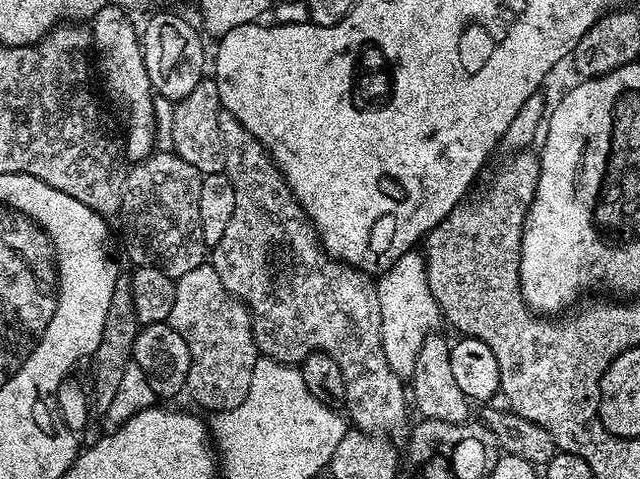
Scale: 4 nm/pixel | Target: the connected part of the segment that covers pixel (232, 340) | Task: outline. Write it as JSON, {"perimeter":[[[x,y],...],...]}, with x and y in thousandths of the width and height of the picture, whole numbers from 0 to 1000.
{"perimeter":[[[317,553],[300,562],[300,570],[288,570],[275,585],[275,630],[269,637],[269,653],[264,662],[264,678],[269,687],[275,687],[275,695],[281,695],[281,704],[288,704],[288,712],[294,718],[294,737],[297,739],[297,768],[294,770],[294,787],[291,789],[289,814],[297,816],[297,825],[316,850],[323,850],[323,860],[355,858],[356,854],[369,854],[369,846],[375,846],[381,837],[381,829],[388,829],[388,812],[394,804],[394,779],[400,770],[400,754],[406,747],[406,735],[400,712],[397,710],[397,668],[391,662],[391,647],[383,633],[377,633],[363,612],[356,612],[356,603],[350,603],[350,587],[344,587],[344,570],[338,570],[333,553]]]}

